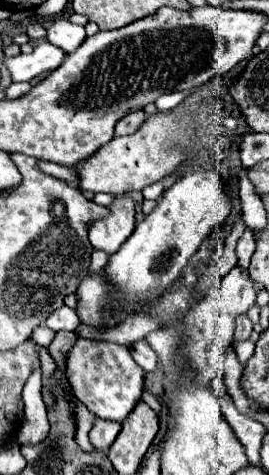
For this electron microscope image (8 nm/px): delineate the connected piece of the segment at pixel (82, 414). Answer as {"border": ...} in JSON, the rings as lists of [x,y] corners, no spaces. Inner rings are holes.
{"border":[[[77,405],[77,409],[75,409],[75,419],[77,419],[77,435],[75,435],[77,443],[81,445],[83,451],[95,451],[95,447],[91,447],[91,441],[89,441],[89,437],[87,437],[87,431],[91,429],[91,425],[93,425],[93,421],[95,421],[95,415],[89,413],[83,405]]]}

